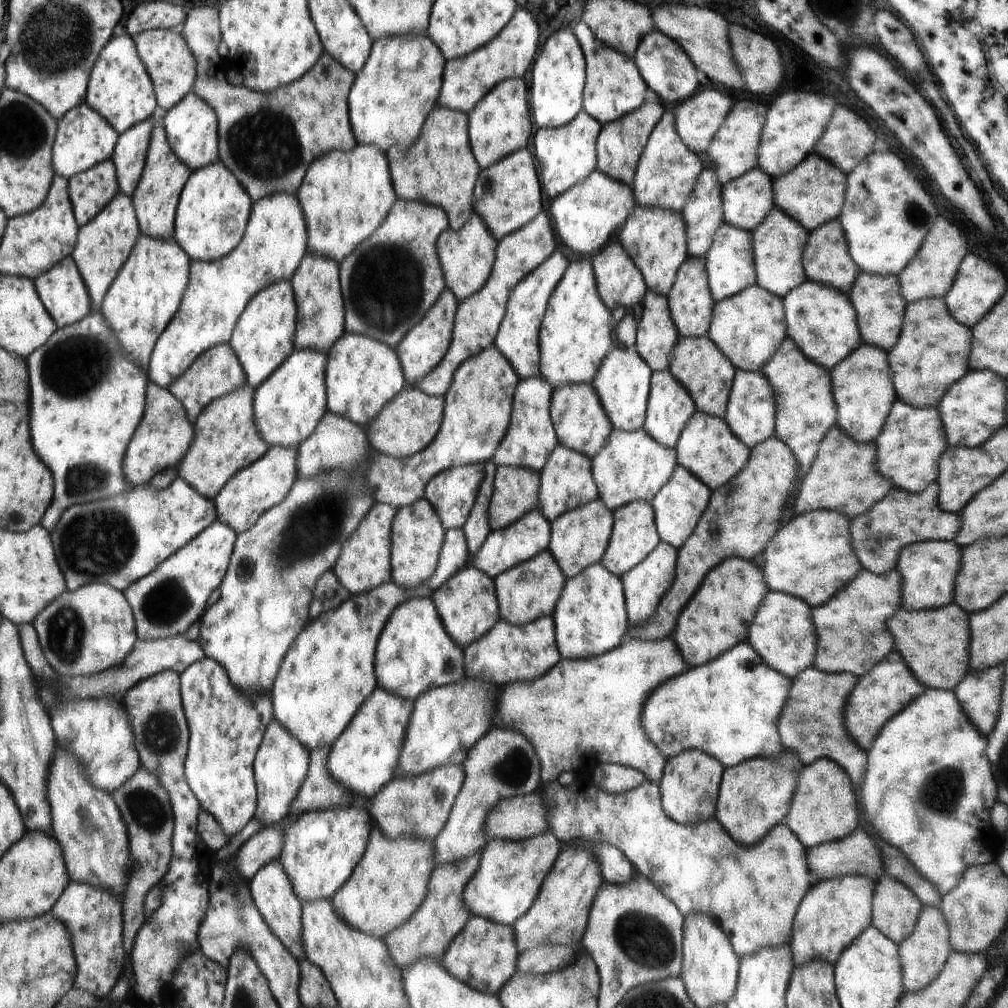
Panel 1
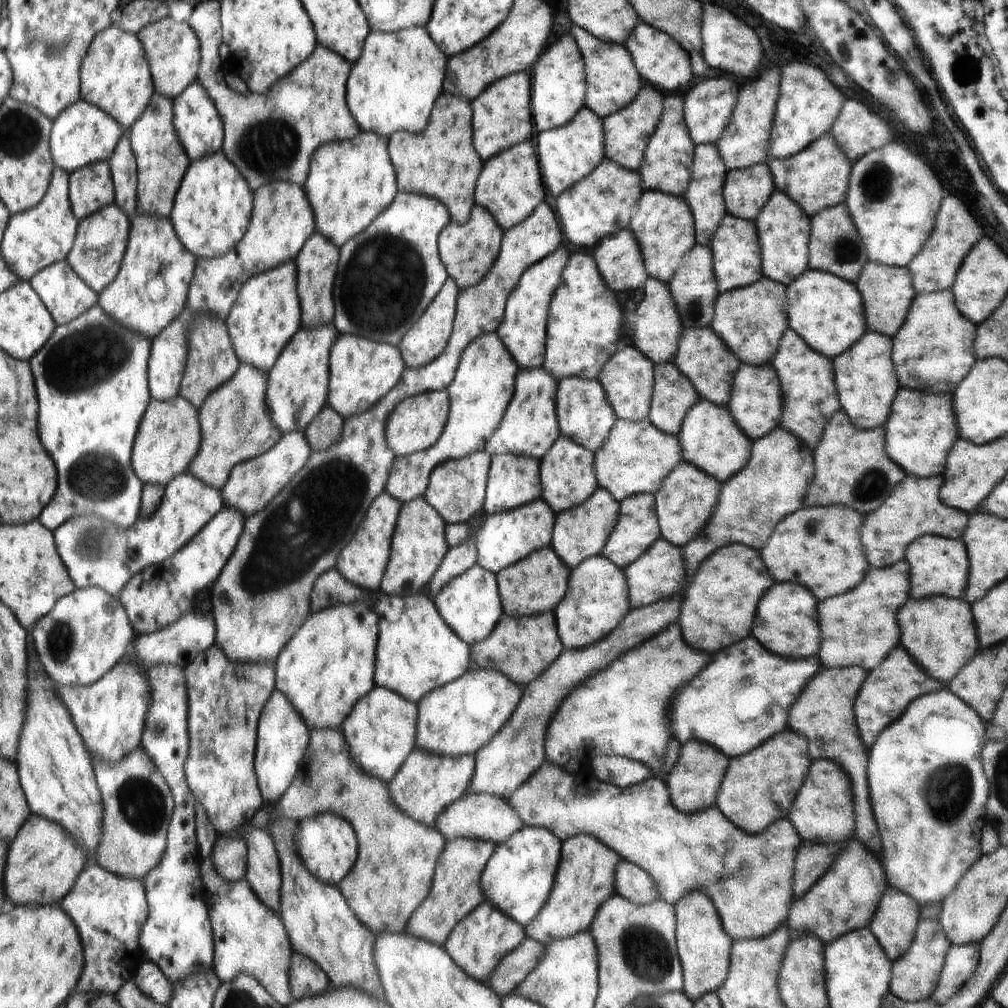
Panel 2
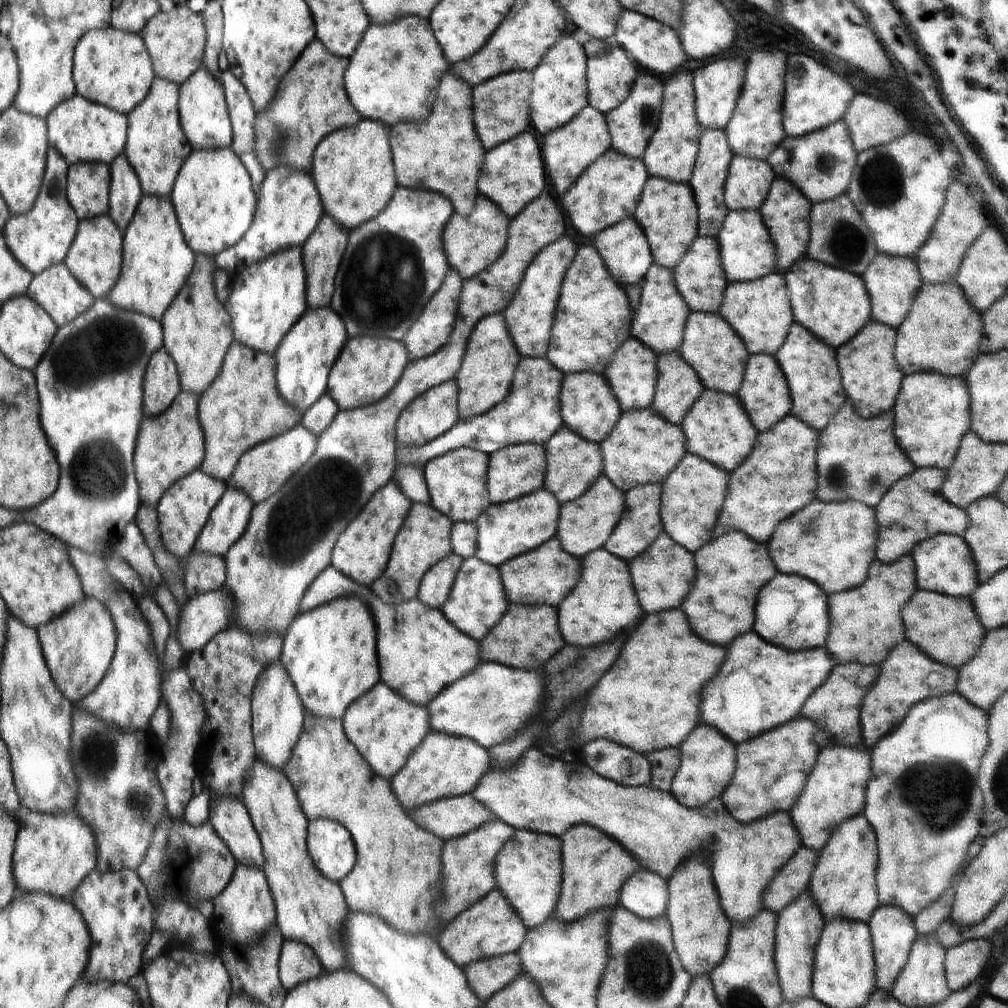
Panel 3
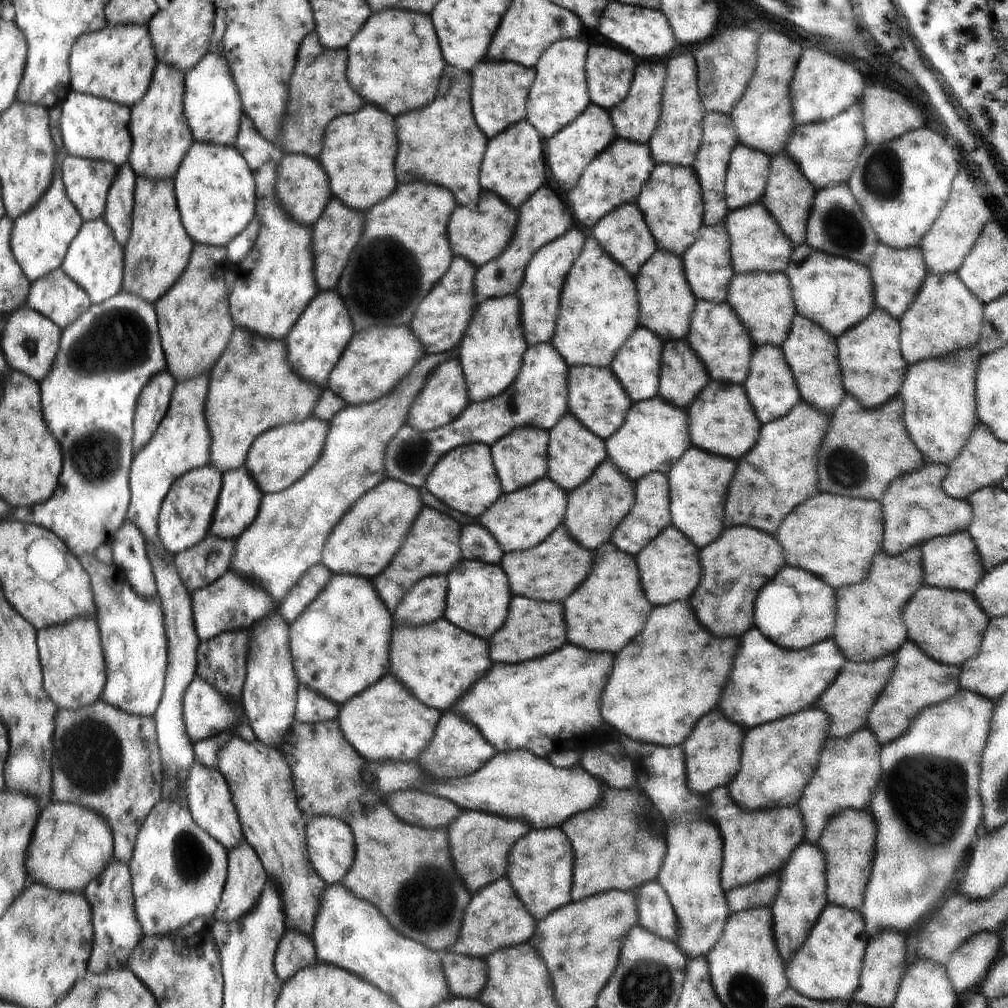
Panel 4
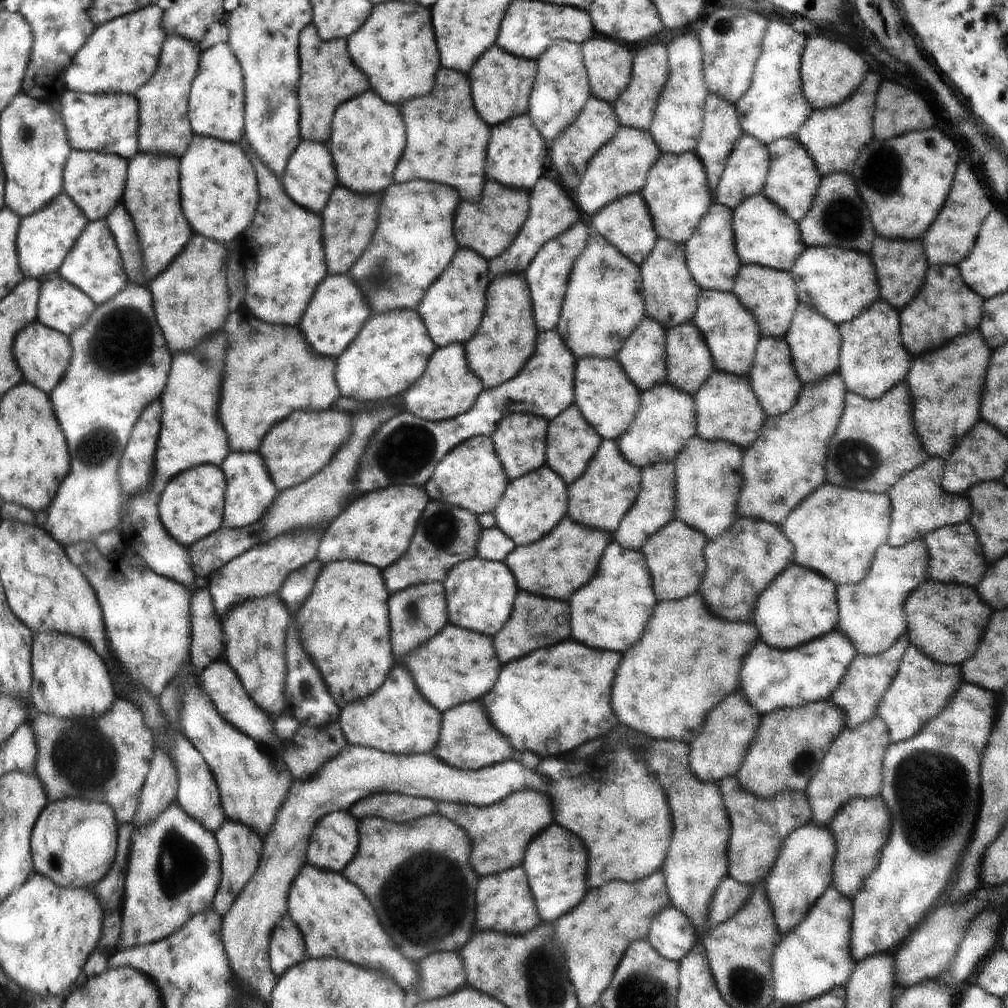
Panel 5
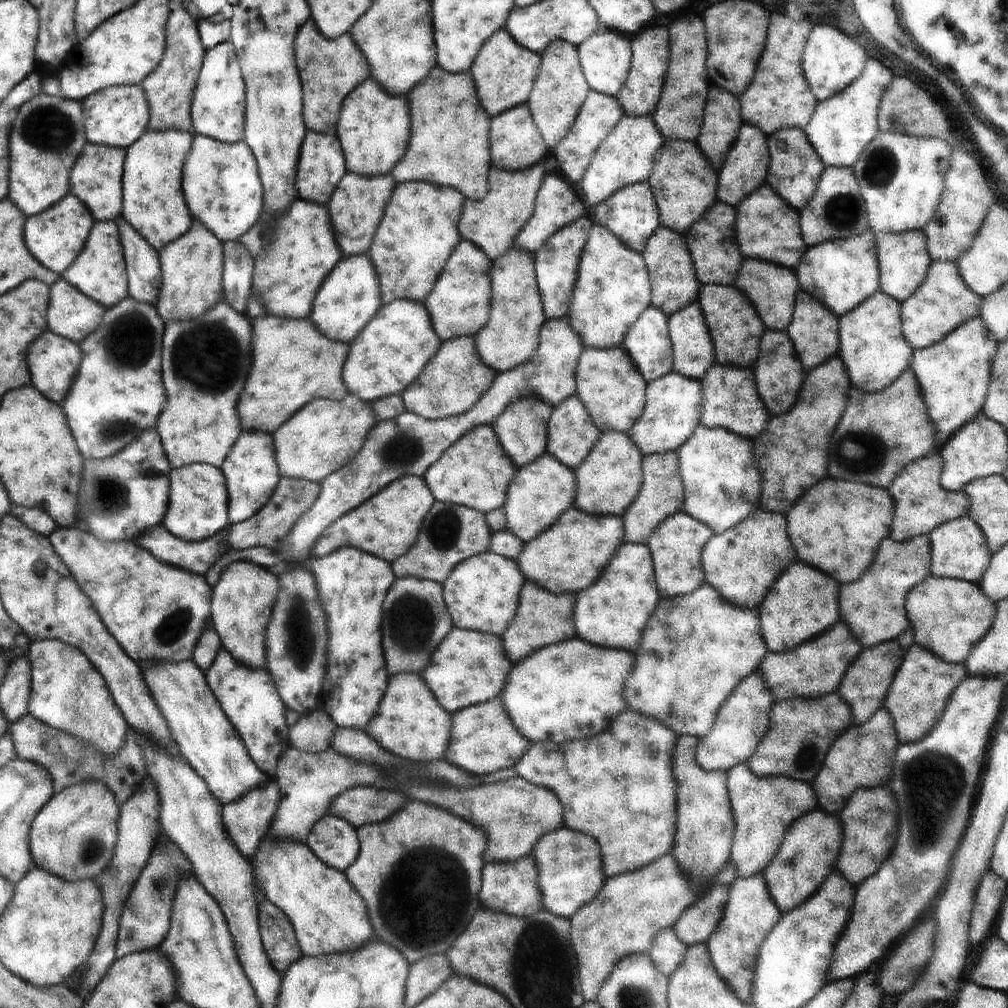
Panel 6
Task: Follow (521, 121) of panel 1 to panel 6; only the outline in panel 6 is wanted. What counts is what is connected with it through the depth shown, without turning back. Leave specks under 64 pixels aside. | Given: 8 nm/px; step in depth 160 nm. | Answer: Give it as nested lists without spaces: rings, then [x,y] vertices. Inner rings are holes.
[[[504,28],[482,44],[469,72],[473,75],[480,104],[494,118],[515,106],[526,104],[532,87],[536,84],[534,80],[538,76],[540,66],[542,54],[518,44]]]

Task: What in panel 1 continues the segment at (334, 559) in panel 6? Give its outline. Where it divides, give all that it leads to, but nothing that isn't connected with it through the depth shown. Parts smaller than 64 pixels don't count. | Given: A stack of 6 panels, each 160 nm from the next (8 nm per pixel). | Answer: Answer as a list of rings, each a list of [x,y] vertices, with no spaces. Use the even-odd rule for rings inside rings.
[[[391,581],[369,593],[352,595],[338,609],[310,619],[286,652],[274,680],[270,694],[276,720],[300,739],[310,753],[320,746],[332,746],[358,708],[377,689],[374,650],[393,611],[410,596],[431,597],[433,594],[432,588],[425,584],[404,590]]]

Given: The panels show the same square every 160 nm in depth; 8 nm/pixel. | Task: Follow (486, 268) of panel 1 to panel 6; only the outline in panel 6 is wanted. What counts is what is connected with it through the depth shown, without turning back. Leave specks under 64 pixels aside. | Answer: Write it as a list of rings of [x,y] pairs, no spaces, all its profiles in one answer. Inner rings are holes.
[[[546,161],[519,171],[505,171],[498,167],[490,169],[490,194],[482,200],[465,200],[464,214],[460,220],[462,238],[474,243],[491,259],[506,254],[513,248],[521,230],[532,220],[536,212],[537,194],[549,176]]]

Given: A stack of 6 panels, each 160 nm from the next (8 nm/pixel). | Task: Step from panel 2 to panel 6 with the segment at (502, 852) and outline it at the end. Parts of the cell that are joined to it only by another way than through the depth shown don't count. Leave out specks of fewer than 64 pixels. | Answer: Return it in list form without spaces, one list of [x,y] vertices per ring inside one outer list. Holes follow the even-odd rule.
[[[563,824],[560,829],[545,834],[532,854],[540,874],[544,909],[565,920],[574,916],[580,906],[590,902],[606,882],[600,848],[594,838],[568,828]]]

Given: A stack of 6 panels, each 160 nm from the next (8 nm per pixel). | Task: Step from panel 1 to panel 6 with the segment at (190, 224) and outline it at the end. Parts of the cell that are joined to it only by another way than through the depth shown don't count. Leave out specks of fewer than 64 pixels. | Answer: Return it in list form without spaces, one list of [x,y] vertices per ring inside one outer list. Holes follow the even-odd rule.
[[[194,133],[194,142],[185,162],[183,190],[185,201],[194,220],[200,221],[210,232],[223,241],[238,240],[260,220],[264,212],[264,184],[258,174],[253,151],[244,140],[239,143],[225,143],[204,135]]]

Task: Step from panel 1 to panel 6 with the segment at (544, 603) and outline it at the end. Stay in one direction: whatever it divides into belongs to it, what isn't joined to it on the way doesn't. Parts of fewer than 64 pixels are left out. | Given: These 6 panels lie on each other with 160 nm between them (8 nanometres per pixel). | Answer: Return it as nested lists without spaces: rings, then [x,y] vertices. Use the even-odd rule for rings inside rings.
[[[570,507],[540,537],[525,543],[515,561],[526,578],[539,587],[555,595],[576,595],[600,578],[615,550],[624,542],[624,536],[624,520],[618,515],[591,515],[580,508]]]

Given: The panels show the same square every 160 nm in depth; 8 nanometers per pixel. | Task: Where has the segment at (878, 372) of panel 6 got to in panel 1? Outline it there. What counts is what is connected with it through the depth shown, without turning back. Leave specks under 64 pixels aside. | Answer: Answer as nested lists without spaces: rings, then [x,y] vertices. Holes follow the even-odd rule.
[[[862,342],[831,374],[833,395],[837,400],[838,426],[857,442],[877,441],[897,401],[888,351]]]

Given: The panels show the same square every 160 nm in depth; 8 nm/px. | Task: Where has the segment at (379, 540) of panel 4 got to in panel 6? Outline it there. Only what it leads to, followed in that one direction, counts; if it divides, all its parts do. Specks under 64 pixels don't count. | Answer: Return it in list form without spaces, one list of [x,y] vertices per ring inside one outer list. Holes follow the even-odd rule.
[[[410,475],[400,477],[369,498],[364,505],[357,506],[333,522],[330,530],[326,530],[326,534],[322,534],[316,542],[312,556],[326,556],[346,547],[354,547],[392,564],[393,560],[404,556],[416,544],[421,525],[436,501],[424,478]]]

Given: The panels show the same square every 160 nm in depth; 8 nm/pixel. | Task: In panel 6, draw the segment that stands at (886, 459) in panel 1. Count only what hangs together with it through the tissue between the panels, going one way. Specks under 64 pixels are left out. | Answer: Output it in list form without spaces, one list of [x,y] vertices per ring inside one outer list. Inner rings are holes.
[[[980,318],[970,319],[964,323],[966,326],[960,325],[936,345],[914,349],[910,368],[920,384],[922,398],[926,402],[933,426],[937,427],[939,448],[942,448],[958,429],[976,419],[988,392],[990,368],[998,344]]]

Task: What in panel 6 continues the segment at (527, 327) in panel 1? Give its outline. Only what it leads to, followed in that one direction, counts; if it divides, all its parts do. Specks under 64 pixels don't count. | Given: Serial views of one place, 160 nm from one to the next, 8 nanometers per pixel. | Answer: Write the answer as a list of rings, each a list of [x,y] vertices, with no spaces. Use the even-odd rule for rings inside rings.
[[[588,216],[579,218],[554,233],[549,238],[550,242],[546,241],[546,246],[542,246],[542,250],[538,250],[535,255],[537,286],[541,298],[546,298],[546,314],[550,314],[550,319],[564,319],[569,313],[580,257],[588,240],[590,226],[592,226],[592,222],[588,220]]]

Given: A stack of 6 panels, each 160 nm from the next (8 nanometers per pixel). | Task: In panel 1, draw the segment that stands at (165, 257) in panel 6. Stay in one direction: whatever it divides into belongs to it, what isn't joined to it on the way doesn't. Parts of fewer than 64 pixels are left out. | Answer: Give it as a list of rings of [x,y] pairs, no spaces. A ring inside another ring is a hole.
[[[222,344],[203,353],[193,363],[190,370],[168,388],[168,391],[181,400],[189,414],[189,419],[196,423],[201,414],[209,407],[210,402],[213,402],[216,398],[226,396],[226,394],[236,392],[247,382],[248,378],[236,352],[230,347],[230,344]]]

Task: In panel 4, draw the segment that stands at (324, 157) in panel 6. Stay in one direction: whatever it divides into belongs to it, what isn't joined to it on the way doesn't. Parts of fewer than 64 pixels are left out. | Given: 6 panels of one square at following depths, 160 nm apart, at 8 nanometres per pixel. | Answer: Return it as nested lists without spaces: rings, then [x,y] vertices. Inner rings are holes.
[[[286,153],[281,158],[277,168],[275,190],[278,200],[288,216],[292,216],[302,226],[310,228],[324,216],[326,205],[333,197],[329,178],[320,161],[306,155],[292,153]]]

